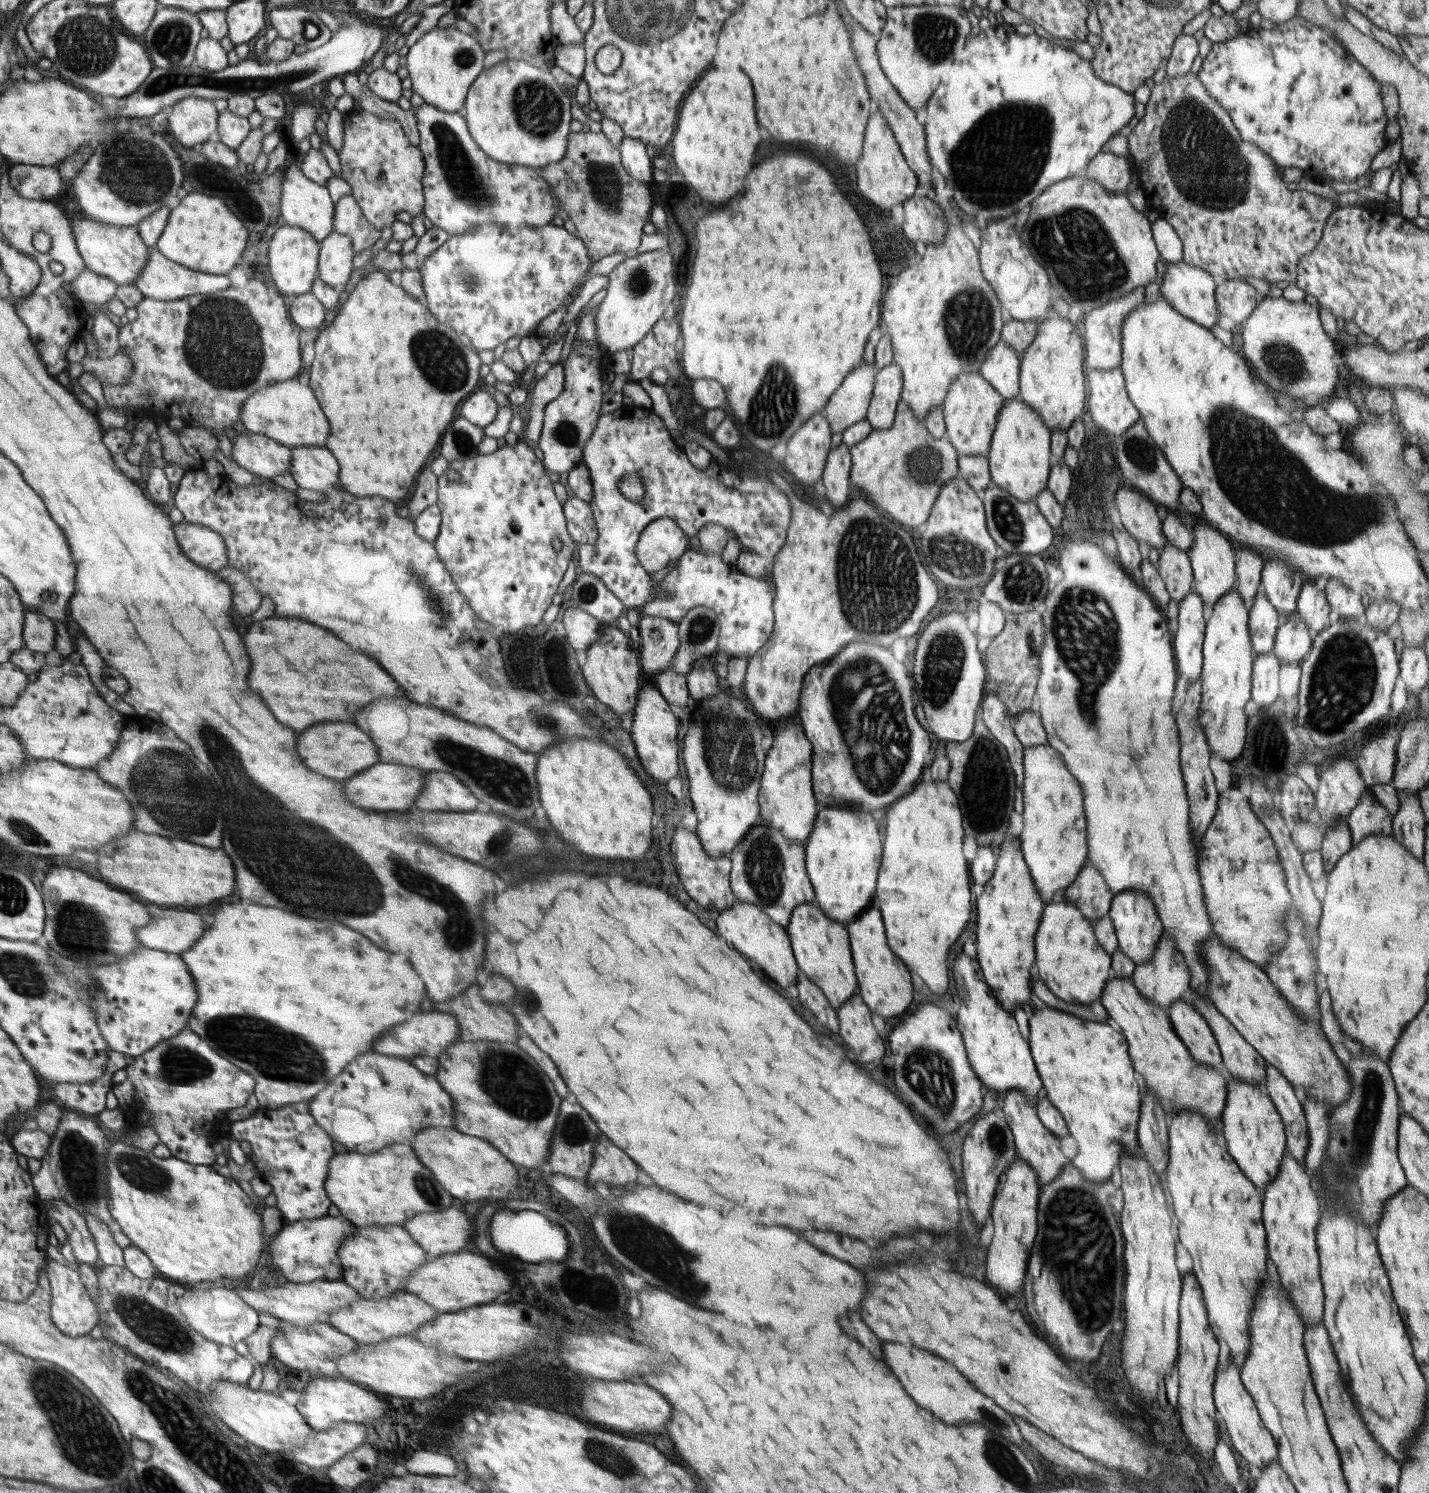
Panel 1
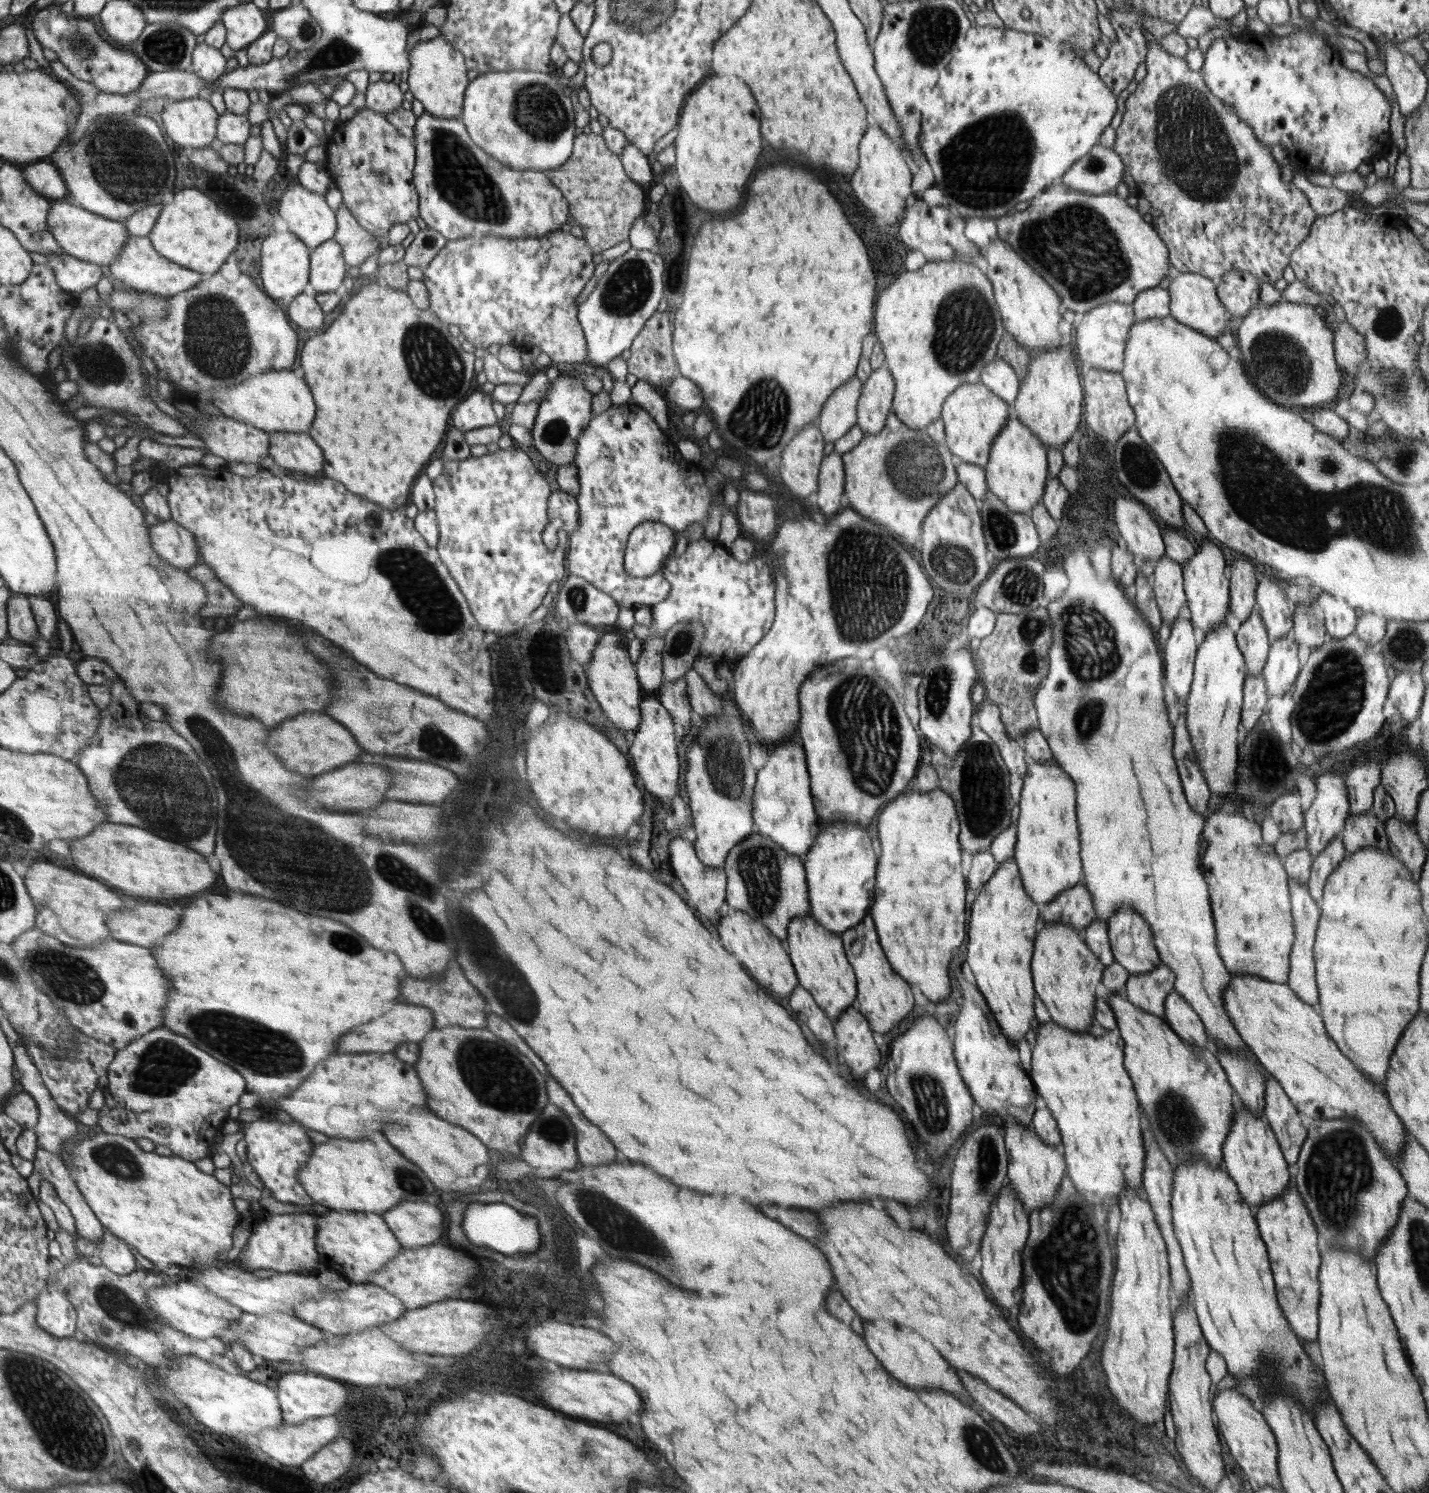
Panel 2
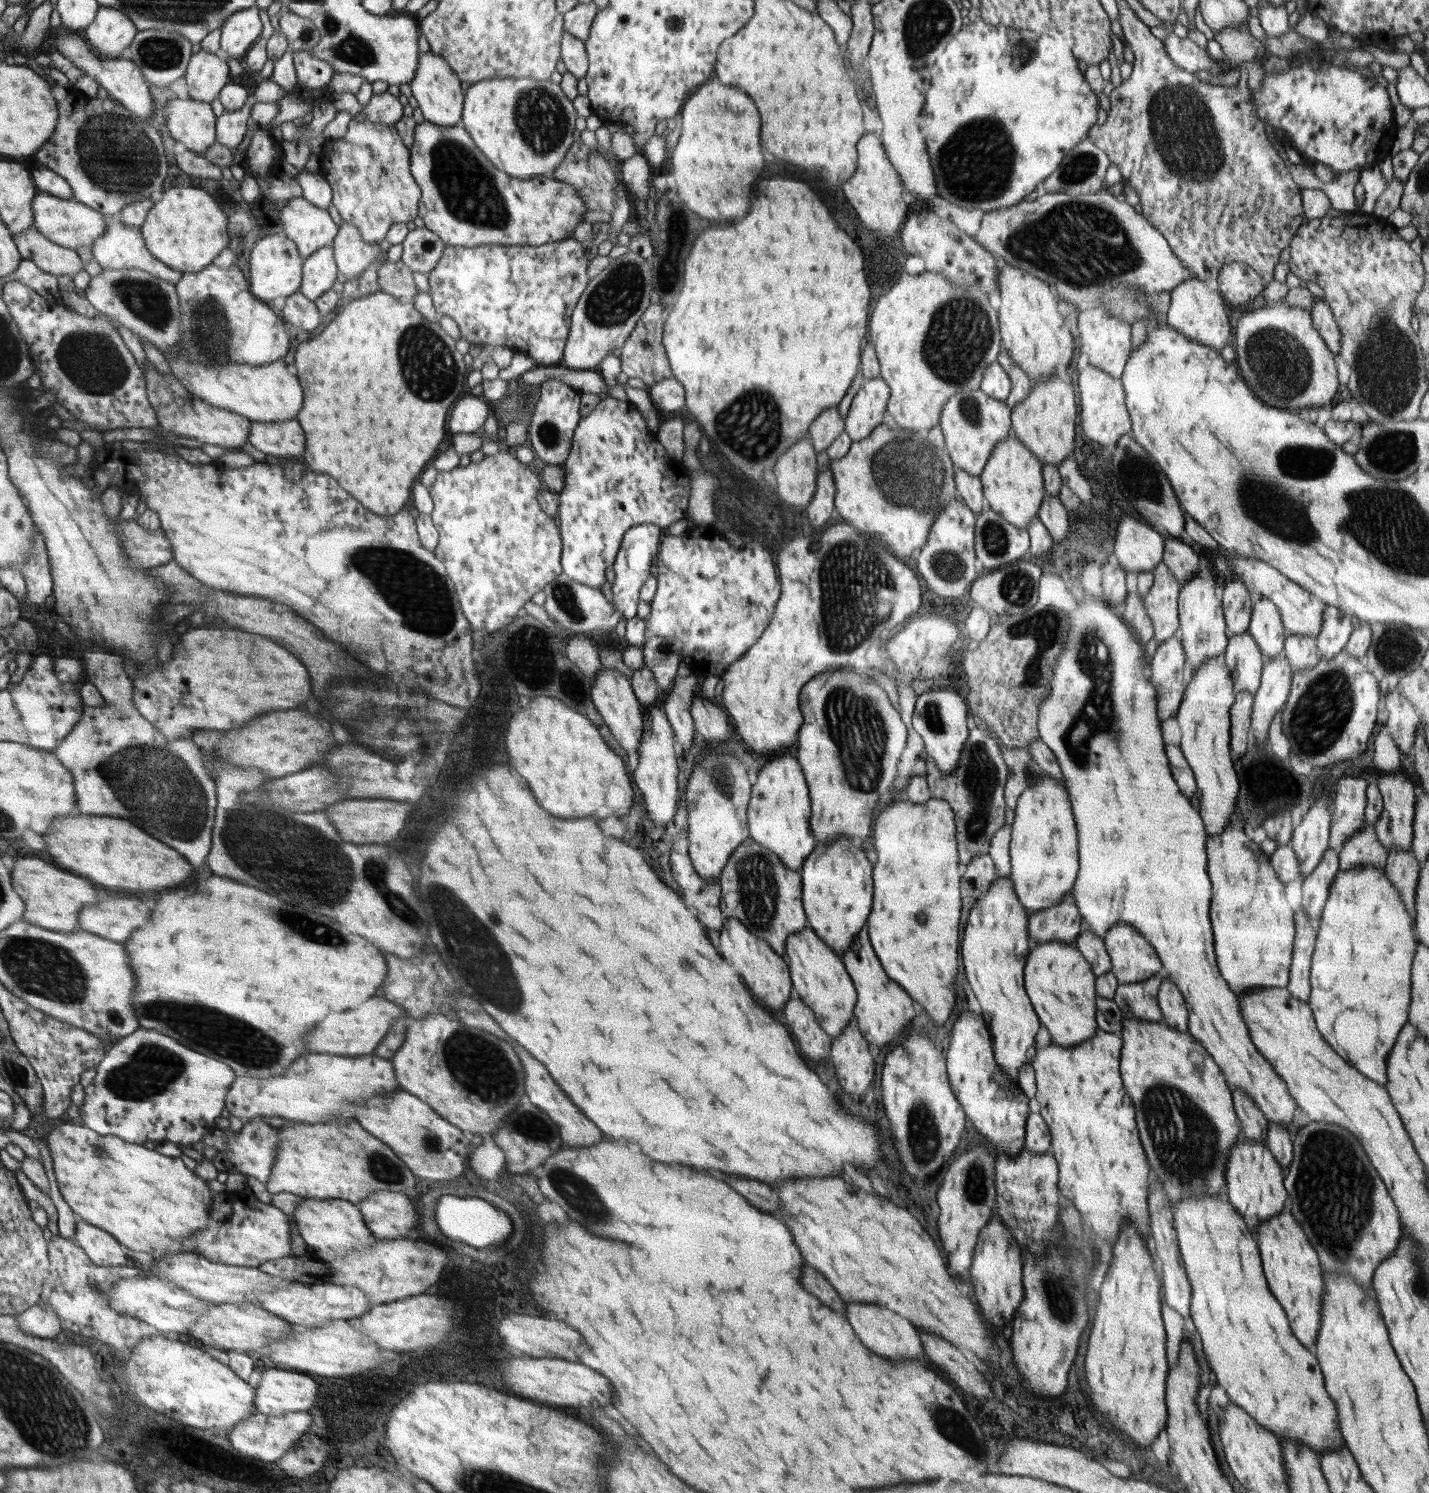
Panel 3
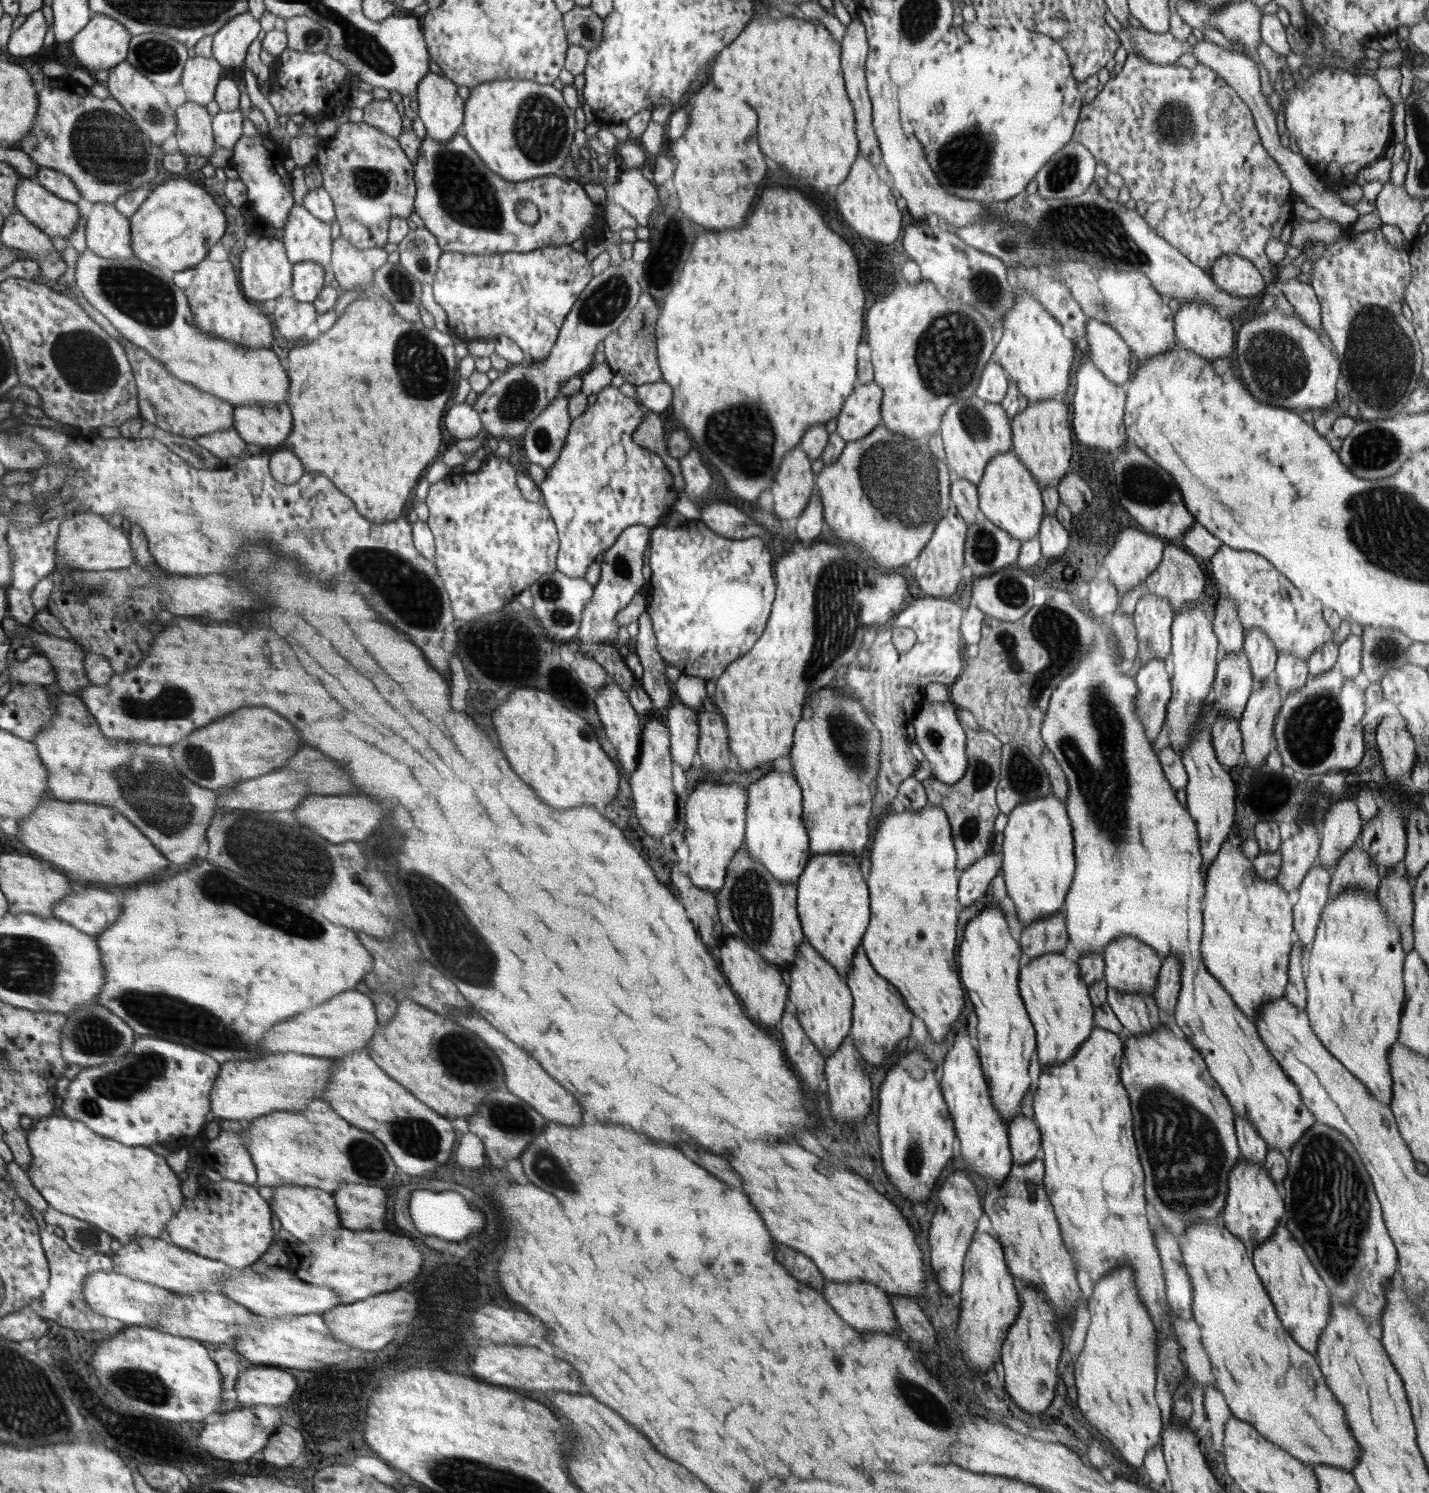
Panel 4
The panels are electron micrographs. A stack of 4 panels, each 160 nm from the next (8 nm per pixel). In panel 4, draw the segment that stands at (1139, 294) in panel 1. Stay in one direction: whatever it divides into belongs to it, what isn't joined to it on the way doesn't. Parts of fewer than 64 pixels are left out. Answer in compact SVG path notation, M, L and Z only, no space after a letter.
M1089 318L1085 326L1085 340L1092 354L1089 360L1102 375L1125 386L1130 378L1130 364L1134 360L1131 348L1118 331L1109 324Z

